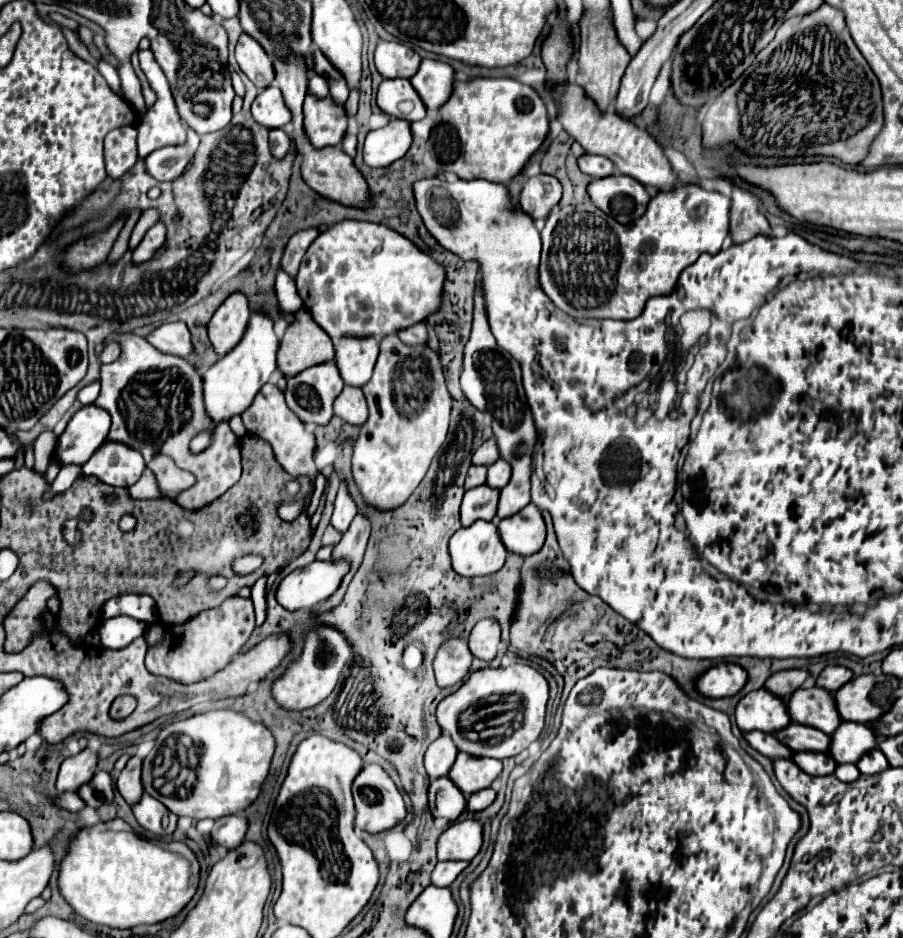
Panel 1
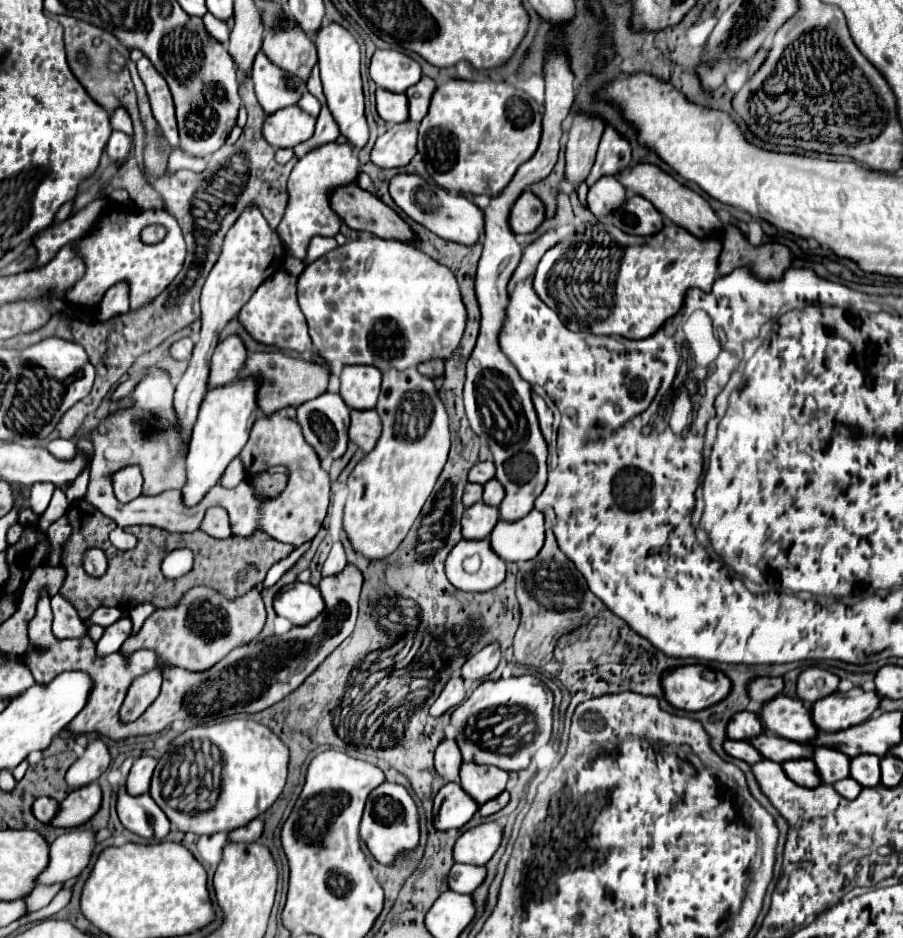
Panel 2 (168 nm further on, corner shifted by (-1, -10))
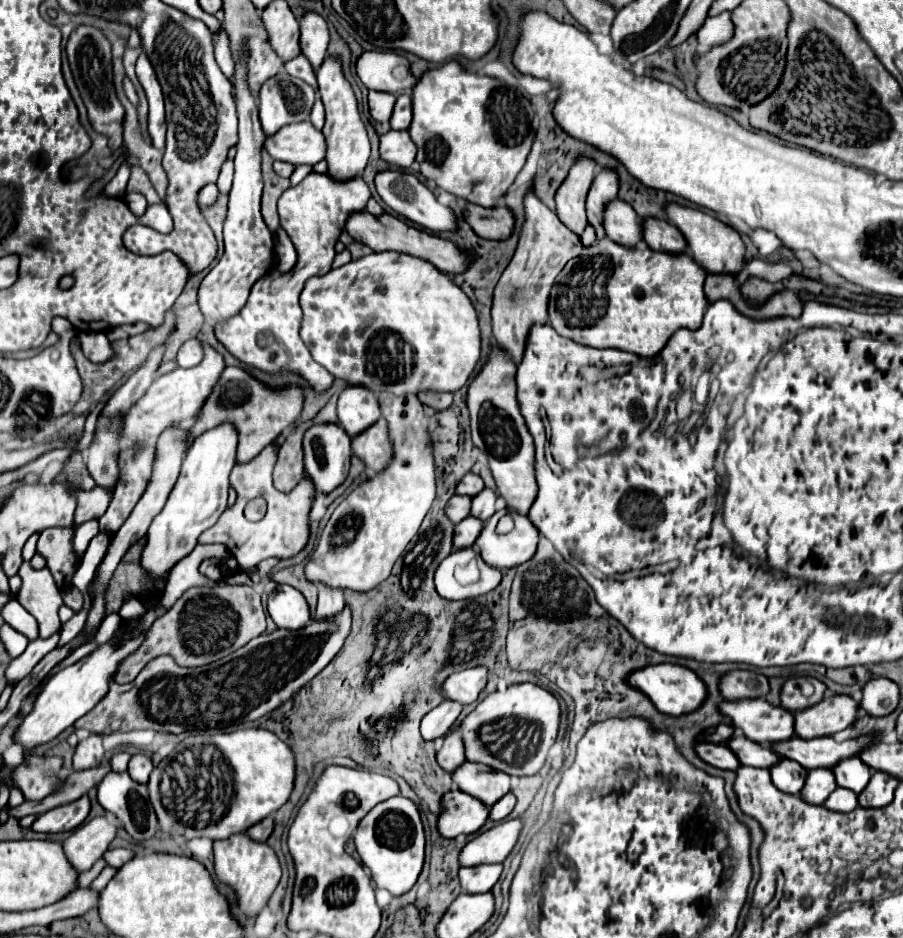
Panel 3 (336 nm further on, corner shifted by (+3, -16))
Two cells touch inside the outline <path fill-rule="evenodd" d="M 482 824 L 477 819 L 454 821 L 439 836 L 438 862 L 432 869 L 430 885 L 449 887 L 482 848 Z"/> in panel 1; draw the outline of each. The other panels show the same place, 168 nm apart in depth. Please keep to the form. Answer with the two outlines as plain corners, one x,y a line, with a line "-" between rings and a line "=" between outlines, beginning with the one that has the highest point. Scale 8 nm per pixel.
477,819
454,821
439,836
438,861
471,861
482,848
482,824
=
438,861
432,869
430,885
449,887
469,864
469,861

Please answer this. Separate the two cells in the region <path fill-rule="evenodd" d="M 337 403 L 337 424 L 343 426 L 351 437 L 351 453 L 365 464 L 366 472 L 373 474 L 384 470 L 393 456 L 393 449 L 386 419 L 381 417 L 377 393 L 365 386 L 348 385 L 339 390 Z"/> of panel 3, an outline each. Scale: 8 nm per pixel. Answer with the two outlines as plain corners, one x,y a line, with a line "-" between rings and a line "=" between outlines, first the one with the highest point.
348,385
339,390
338,421
350,437
372,426
381,417
377,393
365,386
=
380,417
375,424
351,437
351,453
365,464
366,472
384,470
393,456
386,419

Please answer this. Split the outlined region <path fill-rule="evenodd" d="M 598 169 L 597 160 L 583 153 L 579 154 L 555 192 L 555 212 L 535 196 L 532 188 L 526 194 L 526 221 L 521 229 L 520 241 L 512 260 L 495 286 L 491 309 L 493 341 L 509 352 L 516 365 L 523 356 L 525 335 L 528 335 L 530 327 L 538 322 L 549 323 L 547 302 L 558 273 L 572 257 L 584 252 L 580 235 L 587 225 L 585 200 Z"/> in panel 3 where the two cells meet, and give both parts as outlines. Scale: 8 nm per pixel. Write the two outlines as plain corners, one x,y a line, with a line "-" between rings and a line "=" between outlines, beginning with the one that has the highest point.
583,153
579,154
555,192
555,212
562,223
575,234
581,235
587,225
585,200
598,169
597,160
=
532,188
526,194
524,207
526,221
521,229
520,241
495,286
491,309
493,341
509,352
516,365
523,356
525,335
528,335
530,327
538,322
549,323
547,302
558,273
572,257
584,252
580,235
571,232
556,212
535,196

